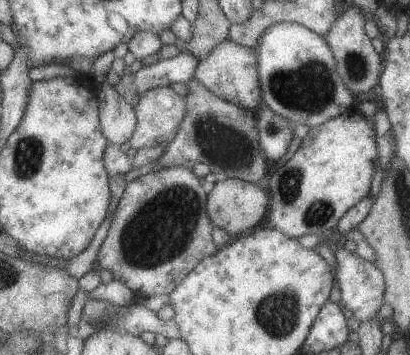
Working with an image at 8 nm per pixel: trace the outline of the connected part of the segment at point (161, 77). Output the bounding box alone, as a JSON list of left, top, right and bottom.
[114,51,200,105]

